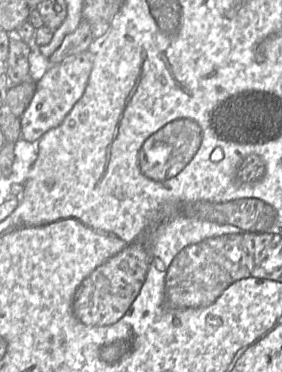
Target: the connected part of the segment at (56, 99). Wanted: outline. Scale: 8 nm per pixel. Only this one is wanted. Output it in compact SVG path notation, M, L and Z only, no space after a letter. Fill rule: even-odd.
M84 51L51 68L36 82L35 94L21 118L21 138L37 142L48 130L59 126L82 97L93 67L93 57Z

